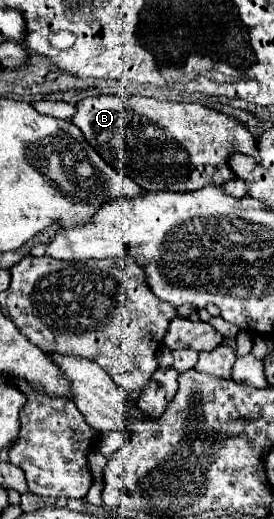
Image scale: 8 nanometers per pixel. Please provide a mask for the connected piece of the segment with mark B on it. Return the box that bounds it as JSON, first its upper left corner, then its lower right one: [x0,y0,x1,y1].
[72,96,258,192]

